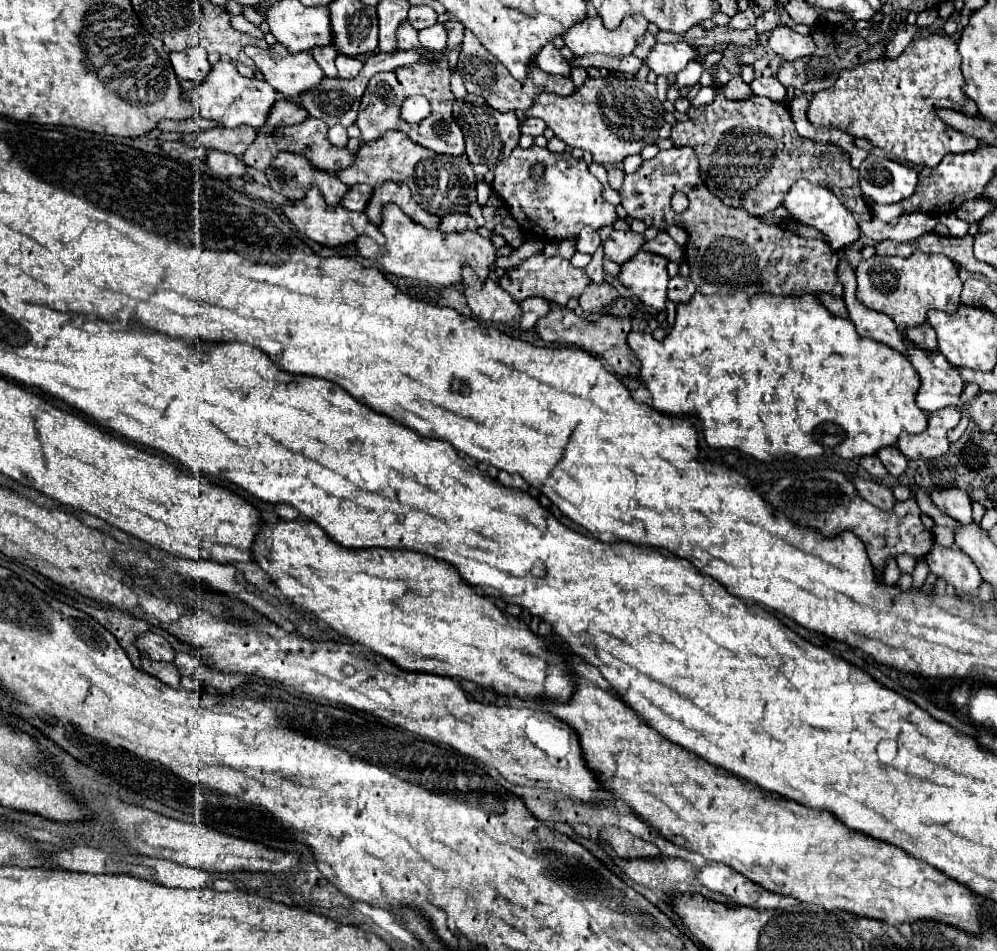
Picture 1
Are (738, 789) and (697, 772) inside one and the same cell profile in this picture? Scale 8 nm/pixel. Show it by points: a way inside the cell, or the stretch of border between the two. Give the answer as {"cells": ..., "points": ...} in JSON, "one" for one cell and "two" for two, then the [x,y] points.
{"cells":"one","points":[[717,779]]}

